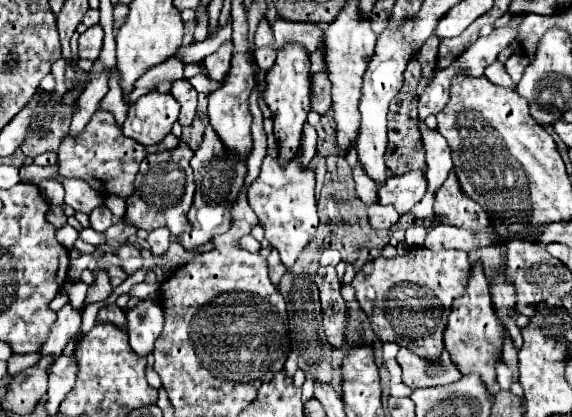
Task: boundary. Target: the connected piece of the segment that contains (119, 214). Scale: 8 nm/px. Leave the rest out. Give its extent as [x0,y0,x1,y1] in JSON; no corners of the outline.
[105,195,127,219]

